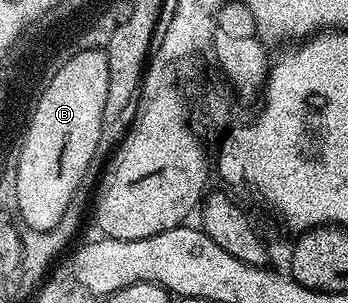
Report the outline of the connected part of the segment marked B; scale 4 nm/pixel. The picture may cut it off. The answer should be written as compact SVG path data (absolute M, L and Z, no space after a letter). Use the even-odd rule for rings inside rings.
M89 49L79 52L75 57L58 69L56 76L48 83L36 103L35 111L27 120L23 134L23 148L20 164L17 165L17 203L19 218L34 230L48 231L61 221L65 207L73 191L81 185L82 177L89 169L89 163L95 157L98 137L101 136L102 110L105 109L105 97L109 93L109 61L106 50Z

